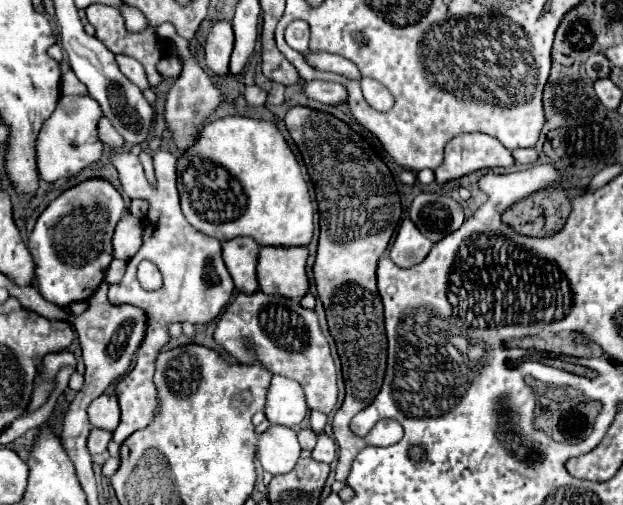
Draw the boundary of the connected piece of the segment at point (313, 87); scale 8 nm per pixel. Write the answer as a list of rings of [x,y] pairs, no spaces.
[[[308,80],[308,82],[300,82],[302,92],[322,104],[336,104],[336,102],[346,102],[348,94],[346,88],[342,84],[336,82],[326,82],[326,80]]]

